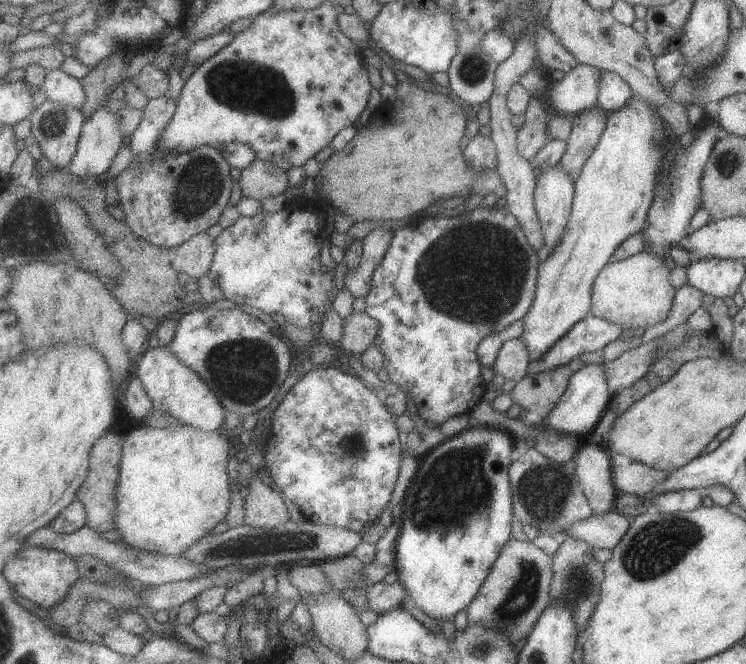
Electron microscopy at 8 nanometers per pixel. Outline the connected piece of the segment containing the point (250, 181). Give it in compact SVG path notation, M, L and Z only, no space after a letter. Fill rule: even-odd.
M259 159L241 171L239 181L243 196L257 200L279 196L289 188L289 176L285 169Z

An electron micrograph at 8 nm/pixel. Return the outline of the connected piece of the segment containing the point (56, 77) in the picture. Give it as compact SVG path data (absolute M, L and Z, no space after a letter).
M57 69L48 73L42 89L46 98L53 102L67 104L77 110L85 110L87 92L82 80L70 76L63 70Z

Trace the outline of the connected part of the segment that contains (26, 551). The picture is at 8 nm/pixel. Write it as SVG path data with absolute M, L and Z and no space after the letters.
M43 546L23 548L15 558L7 562L7 568L2 573L20 596L48 610L59 606L69 596L75 582L82 577L75 557Z

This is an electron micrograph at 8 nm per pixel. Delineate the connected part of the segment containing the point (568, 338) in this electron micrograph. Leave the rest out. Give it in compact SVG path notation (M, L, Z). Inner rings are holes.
M589 312L569 332L563 334L549 351L537 360L530 360L527 374L533 376L558 366L568 365L569 361L583 352L600 352L606 344L619 338L621 331L619 326L601 320Z

